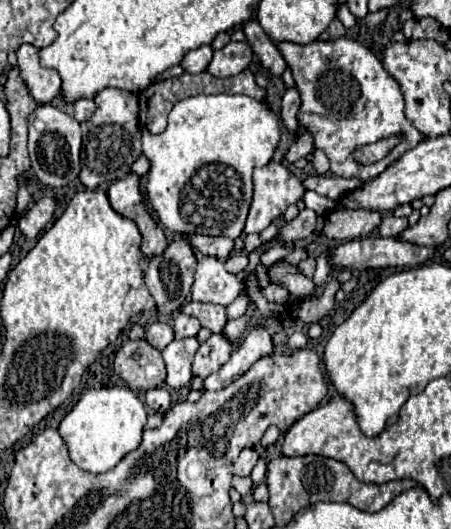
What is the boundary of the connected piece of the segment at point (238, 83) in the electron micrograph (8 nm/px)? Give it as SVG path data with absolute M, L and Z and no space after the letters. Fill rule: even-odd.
M249 70L229 78L229 88L231 88L233 94L247 94L247 96L259 98L259 100L263 100L263 96L265 96L265 90L255 84L255 78Z

